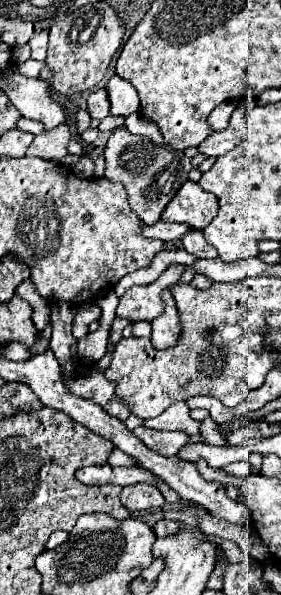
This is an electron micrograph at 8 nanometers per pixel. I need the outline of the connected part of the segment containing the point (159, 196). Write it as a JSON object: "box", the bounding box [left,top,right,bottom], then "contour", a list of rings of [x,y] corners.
{"box":[105,128,197,224],"contour":[[[117,128],[105,146],[105,178],[109,182],[121,182],[129,194],[129,206],[137,212],[143,224],[155,224],[161,220],[161,212],[187,180],[191,168],[197,166],[197,158],[187,158],[181,150],[159,148],[147,136],[133,136],[127,128]]]}

